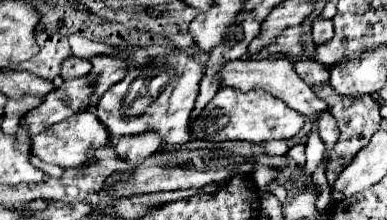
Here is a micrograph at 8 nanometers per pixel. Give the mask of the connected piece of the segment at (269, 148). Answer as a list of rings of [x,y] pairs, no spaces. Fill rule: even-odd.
[[[283,140],[267,141],[263,142],[261,145],[263,152],[268,156],[283,155],[288,152],[286,142]]]

